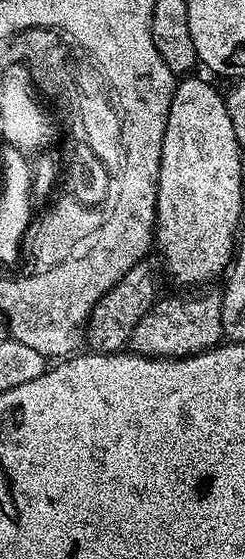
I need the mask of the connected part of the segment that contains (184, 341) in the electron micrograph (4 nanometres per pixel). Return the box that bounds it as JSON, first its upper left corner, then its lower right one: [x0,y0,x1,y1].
[128,291,223,357]

